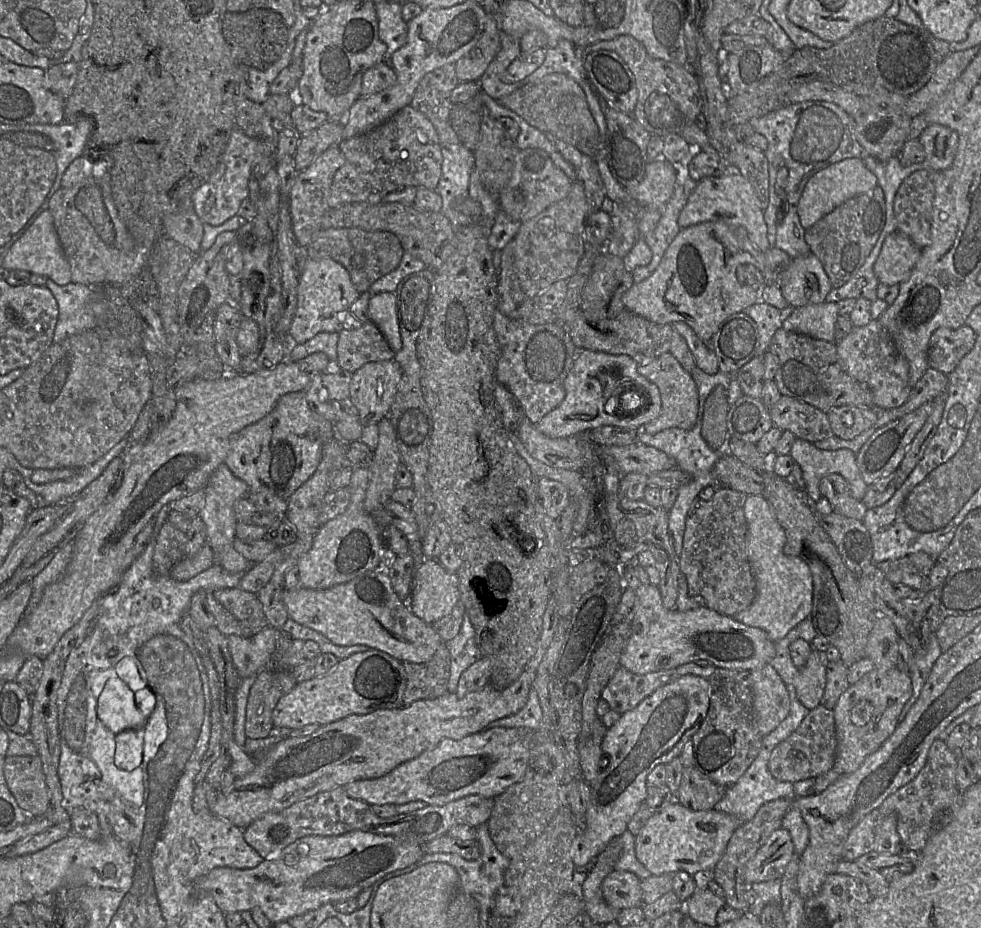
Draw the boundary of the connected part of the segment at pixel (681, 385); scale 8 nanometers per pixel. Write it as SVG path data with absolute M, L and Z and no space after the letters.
M664 353L650 361L640 363L637 372L645 377L656 389L658 394L658 413L650 421L642 424L636 431L638 434L653 435L668 429L691 429L697 421L698 397L690 374L671 353Z

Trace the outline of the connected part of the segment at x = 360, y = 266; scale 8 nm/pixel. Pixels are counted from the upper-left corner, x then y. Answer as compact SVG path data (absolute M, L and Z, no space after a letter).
M355 227L321 229L306 248L306 254L311 259L330 258L342 264L360 293L367 293L376 280L395 270L404 252L395 234L388 231L365 231Z

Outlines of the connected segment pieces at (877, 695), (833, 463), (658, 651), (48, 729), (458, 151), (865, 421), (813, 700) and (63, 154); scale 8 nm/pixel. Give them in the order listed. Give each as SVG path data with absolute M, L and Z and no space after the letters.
M898 667L889 670L875 668L850 685L840 695L833 709L836 730L833 770L840 776L856 771L894 732L899 715L911 696L910 676Z
M794 440L788 450L793 464L801 469L804 490L810 501L818 501L820 480L828 475L841 476L855 500L861 500L867 484L862 480L856 465L855 453L848 449L821 450L811 443Z
M633 563L626 564L619 569L624 588L632 589L636 595L632 612L631 634L620 658L621 668L634 674L645 675L676 669L691 662L706 661L716 668L751 671L769 664L775 656L774 642L768 639L763 630L746 626L731 616L716 613L706 606L687 611L668 610L662 604L658 586L641 583L635 575Z
M103 595L99 597L83 614L81 619L60 638L52 652L43 658L43 672L38 687L31 695L31 720L28 736L33 741L37 754L42 762L42 769L48 791L49 805L45 816L53 823L70 822L70 812L62 805L62 791L58 776L58 764L60 758L60 739L58 732L58 710L56 705L57 691L61 683L66 660L70 652L78 647L93 631L99 614L100 603Z
M462 143L441 148L441 177L435 188L440 195L440 212L448 218L453 228L474 224L472 218L460 212L462 201L469 197L469 178L475 167L473 151Z
M844 405L832 408L826 415L834 436L843 440L852 440L876 423L878 410Z
M811 650L805 666L798 669L797 675L792 680L797 699L808 710L820 704L824 693L826 672L823 654Z
M80 117L75 123L63 121L56 125L28 123L12 125L20 125L20 131L40 133L51 139L53 155L57 163L57 176L50 190L52 195L61 188L62 177L69 165L84 156L91 128L93 126L95 129L97 126L93 117Z

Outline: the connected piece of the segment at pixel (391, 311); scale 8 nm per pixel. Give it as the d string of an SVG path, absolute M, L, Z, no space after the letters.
M381 292L371 294L366 308L368 321L381 332L389 349L395 353L400 348L400 338L395 323L395 294Z

